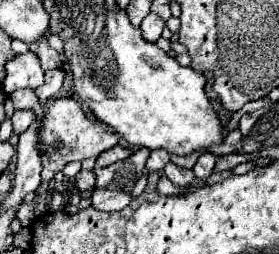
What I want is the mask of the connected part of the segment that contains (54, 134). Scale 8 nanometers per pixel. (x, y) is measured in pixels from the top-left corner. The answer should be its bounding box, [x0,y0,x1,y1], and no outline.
[36,98,118,216]

